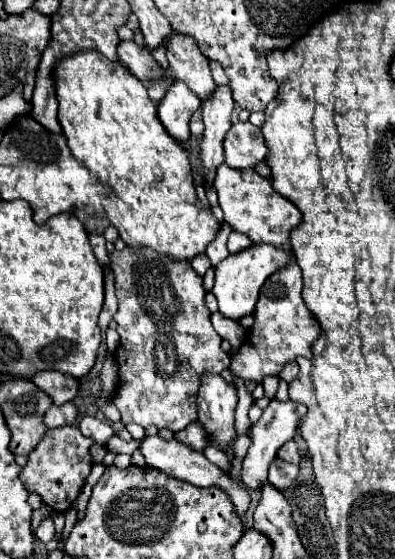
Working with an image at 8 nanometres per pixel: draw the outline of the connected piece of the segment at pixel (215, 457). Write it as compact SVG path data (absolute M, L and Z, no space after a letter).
M210 445L210 447L206 447L206 449L204 449L204 455L206 455L214 465L222 467L224 471L230 471L230 469L232 469L232 467L230 467L230 463L228 463L228 459L226 459L226 455L224 455L220 449L214 449L214 447Z

